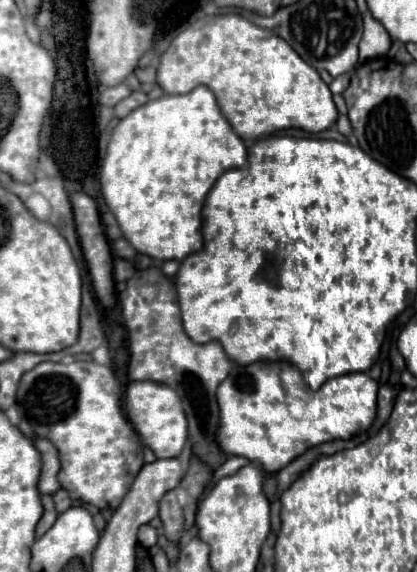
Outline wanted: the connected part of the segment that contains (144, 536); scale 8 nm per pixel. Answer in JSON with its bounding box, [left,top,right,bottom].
[139,525,157,549]

